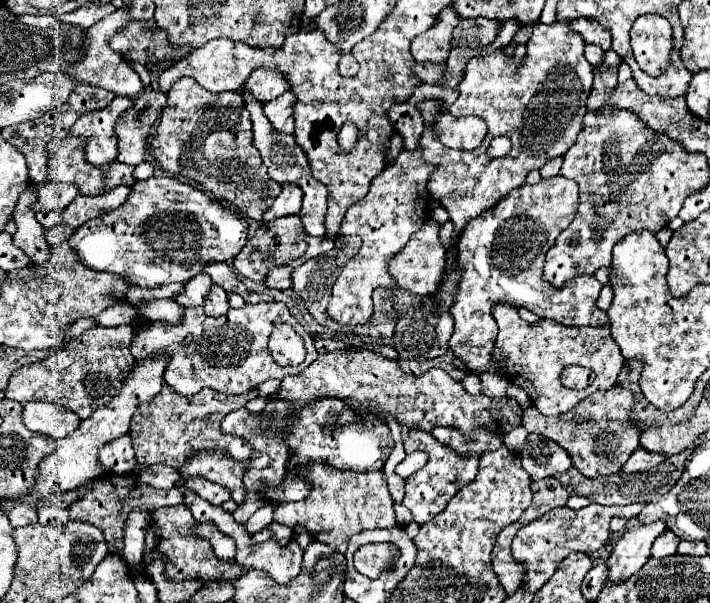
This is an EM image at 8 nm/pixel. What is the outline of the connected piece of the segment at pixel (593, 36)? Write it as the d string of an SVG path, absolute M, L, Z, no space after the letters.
M574 19L570 21L570 27L582 35L582 39L586 43L594 43L594 45L600 45L604 51L610 49L610 31L608 29L602 29L602 25L598 25L598 21L592 21L592 19Z

